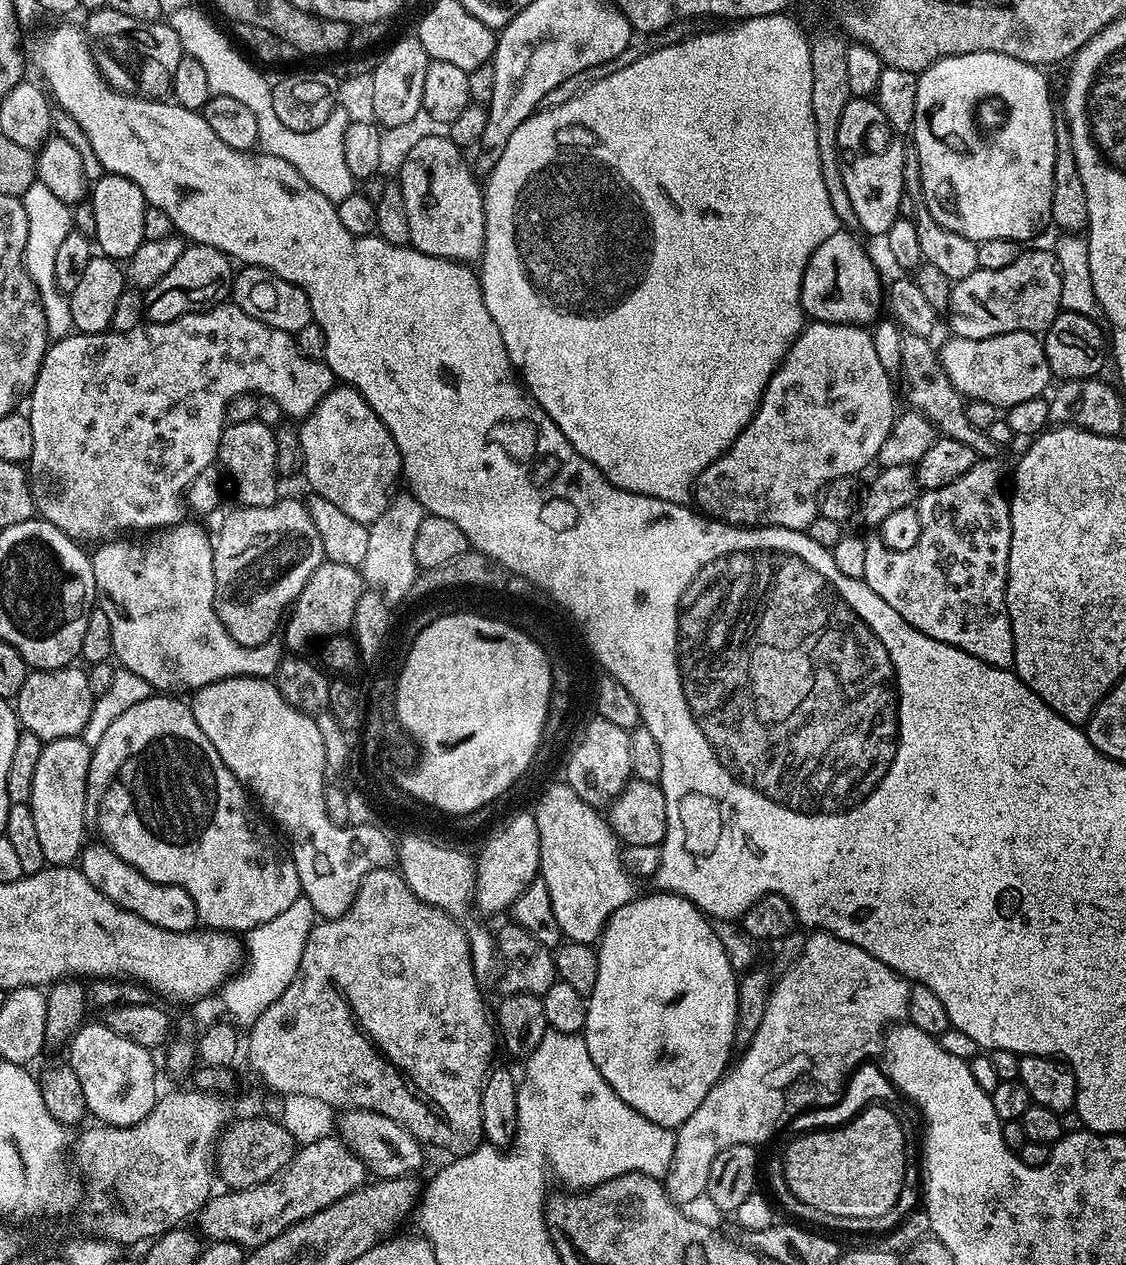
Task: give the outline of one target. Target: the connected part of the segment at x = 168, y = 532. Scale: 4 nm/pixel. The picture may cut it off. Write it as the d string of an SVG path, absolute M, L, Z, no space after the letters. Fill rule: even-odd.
M181 522L171 528L156 530L147 537L145 544L139 544L136 538L117 538L101 543L99 547L91 553L90 559L94 570L94 582L99 596L99 607L103 608L104 613L110 618L112 627L112 651L115 659L120 659L119 663L125 668L129 668L138 678L146 681L149 689L152 690L176 690L172 688L189 688L195 690L204 688L207 684L213 684L219 680L224 680L227 676L263 676L272 678L276 675L277 657L268 656L268 648L243 648L222 626L222 622L216 613L216 591L214 590L214 558L212 557L213 541L196 524Z

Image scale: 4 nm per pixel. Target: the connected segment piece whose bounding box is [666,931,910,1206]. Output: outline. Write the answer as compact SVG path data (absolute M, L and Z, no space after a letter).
M817 931L809 936L812 937L808 941L803 941L803 952L799 959L785 971L788 973L780 981L778 979L775 981L774 987L771 989L768 1008L765 1010L765 1017L762 1018L762 1024L758 1027L754 1040L750 1042L747 1049L739 1053L738 1059L720 1077L720 1081L710 1090L710 1094L706 1094L706 1099L702 1101L702 1106L698 1106L698 1110L694 1110L694 1114L690 1114L690 1118L686 1118L686 1122L675 1129L676 1145L674 1146L674 1159L666 1177L668 1196L675 1204L689 1206L688 1204L694 1203L699 1196L703 1197L707 1193L710 1166L714 1166L714 1158L718 1158L718 1154L722 1154L722 1150L726 1150L730 1146L738 1146L739 1144L761 1146L760 1144L766 1143L775 1134L776 1128L782 1127L783 1124L784 1127L791 1125L792 1120L795 1116L799 1116L800 1113L814 1108L828 1108L838 1103L840 1097L844 1095L848 1077L856 1071L862 1062L872 1058L875 1052L877 1055L881 1051L882 1033L885 1029L908 1020L909 981L897 974L890 966L878 962L878 958L866 954L866 950L862 950L845 940L840 940L836 936L831 936L829 932Z

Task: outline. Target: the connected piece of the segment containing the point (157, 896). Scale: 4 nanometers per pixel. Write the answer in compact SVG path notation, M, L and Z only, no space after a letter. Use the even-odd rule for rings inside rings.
M89 843L80 853L78 867L91 884L106 898L110 898L119 908L146 918L154 926L162 926L175 932L190 932L197 927L198 917L196 904L186 890L173 884L159 884L146 878L134 866L122 862L118 854L114 854L103 843Z

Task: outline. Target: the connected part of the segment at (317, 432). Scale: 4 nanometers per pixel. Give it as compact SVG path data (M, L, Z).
M333 386L330 394L324 396L320 405L302 421L298 431L304 454L302 472L304 476L308 475L308 480L312 483L311 491L334 502L338 510L346 510L346 514L350 514L350 518L354 518L359 524L367 526L374 523L390 503L394 492L392 483L401 479L402 461L390 430L381 422L378 414L374 414L366 398L362 398L356 388Z

